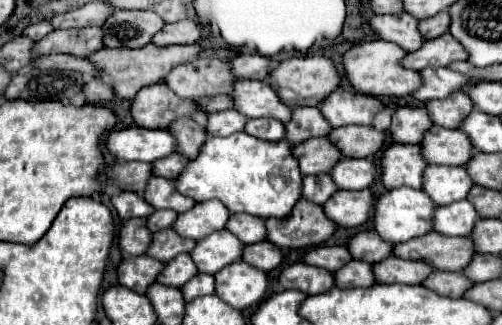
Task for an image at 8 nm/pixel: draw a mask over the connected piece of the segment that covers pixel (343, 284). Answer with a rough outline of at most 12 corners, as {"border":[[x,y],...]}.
{"border":[[355,261],[335,271],[335,285],[371,287],[371,265]]}

